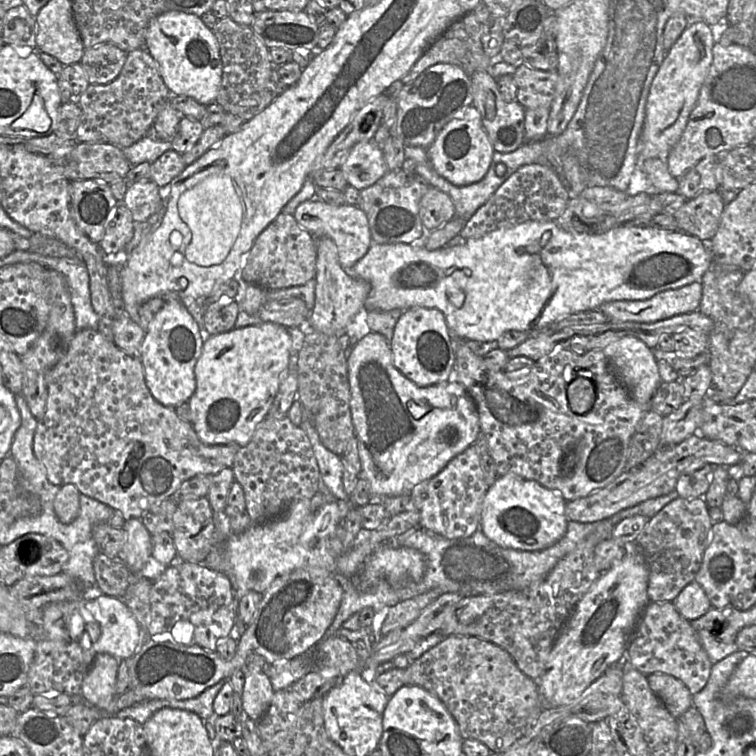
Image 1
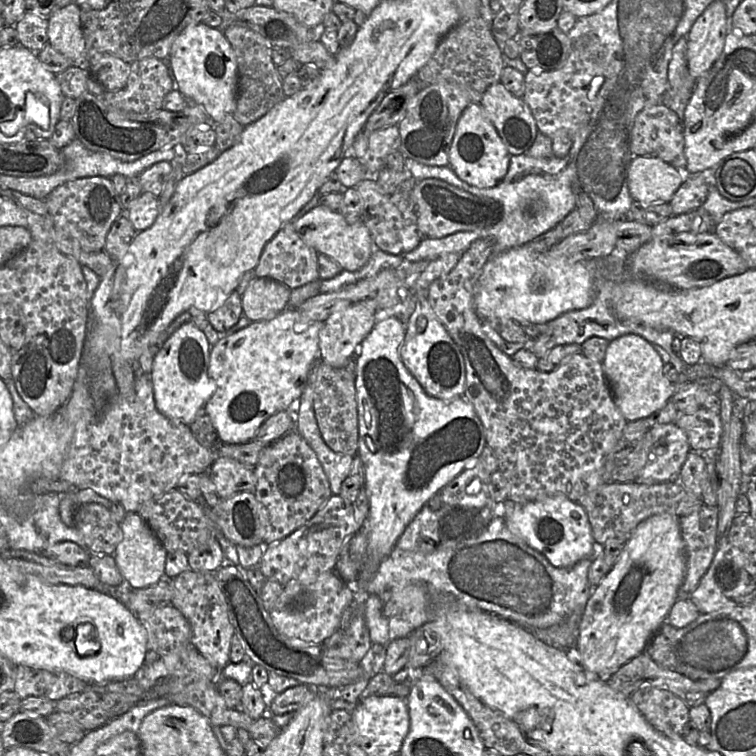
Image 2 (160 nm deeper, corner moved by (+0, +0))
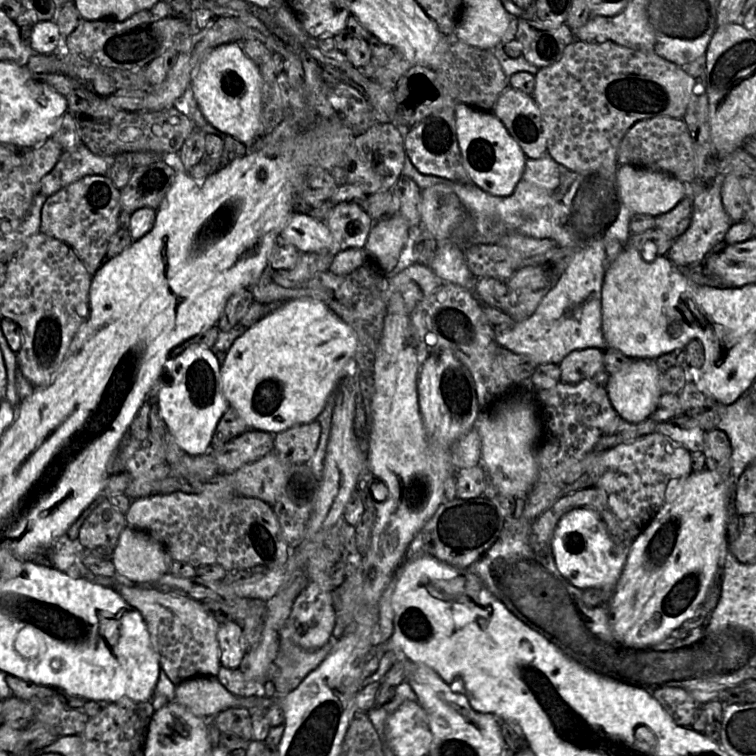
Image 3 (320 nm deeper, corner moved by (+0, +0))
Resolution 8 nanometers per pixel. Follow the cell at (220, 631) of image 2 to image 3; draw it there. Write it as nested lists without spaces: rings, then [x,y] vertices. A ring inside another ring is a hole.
[[[235,621],[220,623],[217,639],[220,647],[221,666],[239,669],[242,659],[247,653],[241,626]]]

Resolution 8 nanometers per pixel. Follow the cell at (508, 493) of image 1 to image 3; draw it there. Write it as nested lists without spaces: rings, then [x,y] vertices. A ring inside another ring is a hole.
[[[576,508],[559,520],[551,542],[551,554],[562,576],[573,586],[586,590],[613,590],[628,557],[628,548],[617,544],[609,535],[605,523],[593,510]]]

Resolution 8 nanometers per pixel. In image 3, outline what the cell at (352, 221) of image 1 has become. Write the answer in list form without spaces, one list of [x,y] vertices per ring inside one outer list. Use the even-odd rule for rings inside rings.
[[[293,212],[281,235],[300,252],[334,249],[334,240],[327,224],[308,214]]]

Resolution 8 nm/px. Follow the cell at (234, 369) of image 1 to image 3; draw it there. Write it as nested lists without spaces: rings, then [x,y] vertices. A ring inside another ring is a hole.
[[[309,297],[289,299],[282,306],[265,314],[253,326],[247,328],[232,344],[221,364],[222,392],[229,407],[234,408],[241,415],[250,429],[262,430],[275,435],[295,425],[306,424],[317,420],[325,407],[328,397],[333,393],[340,379],[349,371],[356,371],[356,349],[357,337],[354,330],[330,311],[323,302]]]

